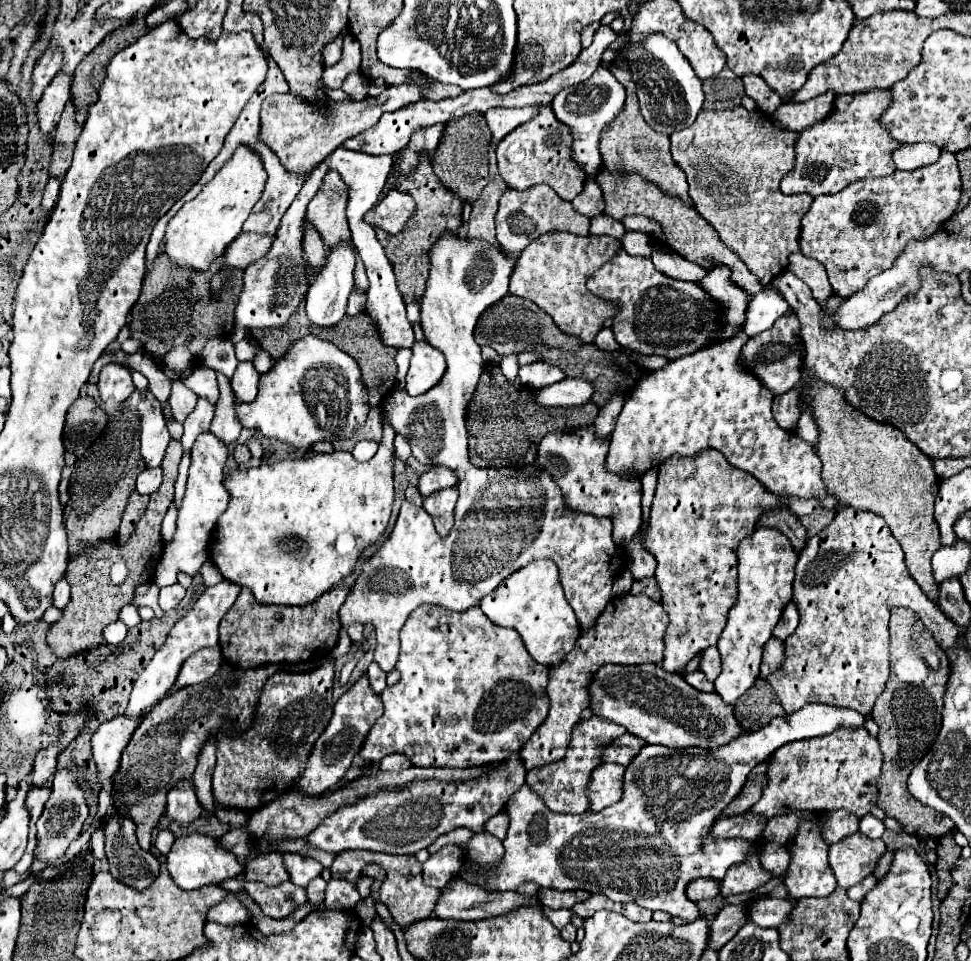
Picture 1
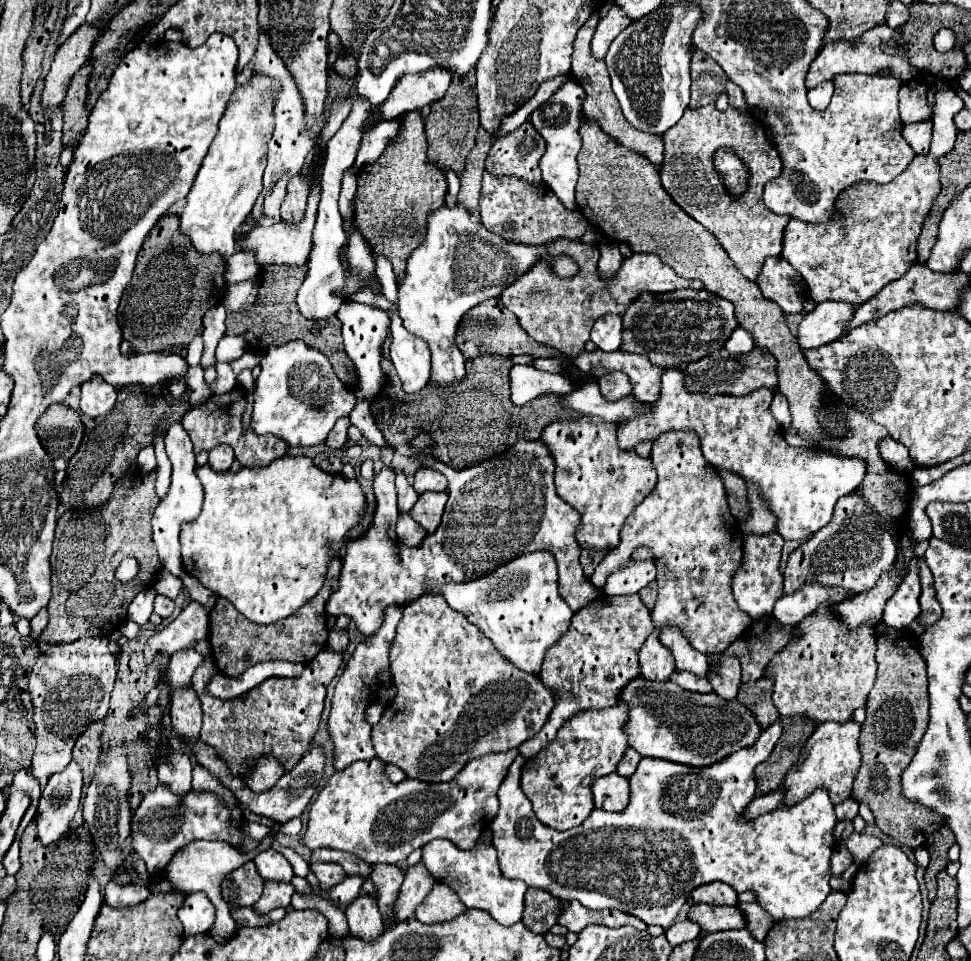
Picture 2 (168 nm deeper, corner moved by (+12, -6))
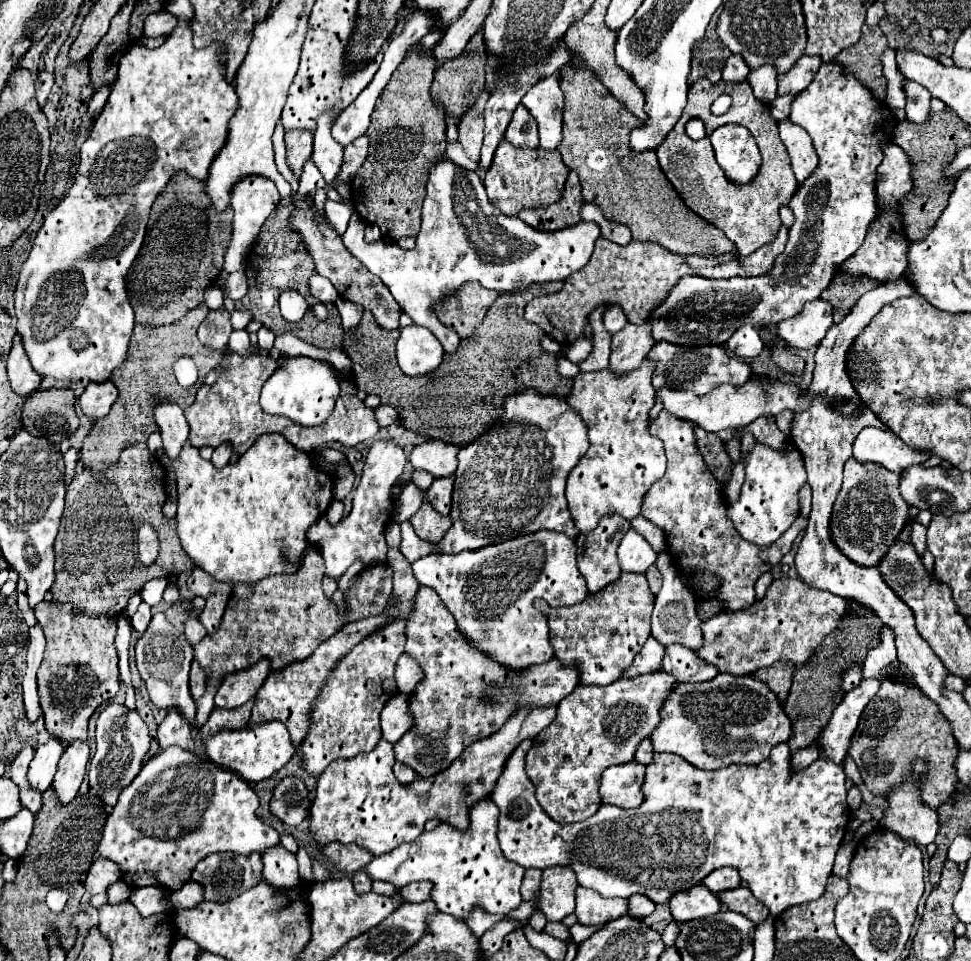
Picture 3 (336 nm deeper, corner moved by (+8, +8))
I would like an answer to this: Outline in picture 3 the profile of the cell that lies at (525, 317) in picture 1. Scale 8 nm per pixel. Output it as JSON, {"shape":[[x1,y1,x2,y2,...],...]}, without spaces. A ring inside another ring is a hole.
{"shape":[[468,281,456,293,444,297,444,301,434,303,432,309,444,325,456,329,464,339,482,323,486,311,496,299,496,293,490,289,476,281]]}

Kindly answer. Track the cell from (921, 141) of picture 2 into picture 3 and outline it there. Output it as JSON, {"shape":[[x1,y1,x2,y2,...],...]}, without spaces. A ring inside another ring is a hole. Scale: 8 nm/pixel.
{"shape":[[904,81,904,95,906,95,906,119,908,121,924,121,930,113,930,99,932,95,922,85,916,85,914,81]]}

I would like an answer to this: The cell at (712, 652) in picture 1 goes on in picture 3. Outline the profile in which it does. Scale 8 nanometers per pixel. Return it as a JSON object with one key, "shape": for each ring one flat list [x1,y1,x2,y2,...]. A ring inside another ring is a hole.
{"shape":[[662,553,660,555,660,569,662,569,662,591,656,595,656,607,652,613,652,637,656,637,656,641,664,647,680,643,684,647,690,647,696,651,696,645,700,645,702,641,702,633,700,633,700,619,696,613,696,597,684,587,684,583,678,579,676,567,672,563,672,559]]}

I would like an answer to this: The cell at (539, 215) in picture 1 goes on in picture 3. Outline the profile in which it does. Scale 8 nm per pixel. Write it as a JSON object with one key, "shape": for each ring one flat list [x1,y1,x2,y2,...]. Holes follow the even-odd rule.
{"shape":[[502,139,494,153,494,163,484,175,484,187,494,207,498,207,502,213,516,215,520,209,532,209,532,207,556,203,560,199,568,173,570,171,556,149,546,151,540,147,538,149,514,147,506,139]]}

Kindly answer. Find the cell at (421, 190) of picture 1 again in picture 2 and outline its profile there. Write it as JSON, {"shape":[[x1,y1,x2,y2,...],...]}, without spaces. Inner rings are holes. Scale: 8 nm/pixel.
{"shape":[[410,111,404,115,404,135,400,135,396,147,392,151,384,151,384,155,372,163,372,167,364,167,358,175,358,191,356,191,356,223,372,247,376,255,384,255,390,259,394,267,396,279,404,279,404,269,410,253,420,247,426,239,426,221,432,211,438,211,446,201,446,177,444,173,434,165,428,163,426,157,426,137,424,137,424,123,420,117,420,111]]}

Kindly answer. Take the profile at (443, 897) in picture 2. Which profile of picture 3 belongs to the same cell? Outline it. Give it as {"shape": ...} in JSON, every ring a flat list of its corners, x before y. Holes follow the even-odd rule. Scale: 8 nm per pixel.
{"shape":[[428,881,410,883,410,885,406,885,406,887,400,889,400,895,408,903,422,903,422,901,430,899,430,885,428,885]]}

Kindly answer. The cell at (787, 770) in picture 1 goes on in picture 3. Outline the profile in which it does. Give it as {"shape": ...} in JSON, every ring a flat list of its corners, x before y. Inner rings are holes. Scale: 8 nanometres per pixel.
{"shape":[[862,679,858,687,854,687,844,695,842,703,834,709,832,719,828,721,824,733,818,737,822,755,830,757,836,763,842,763,842,759,848,753,848,745,858,725,858,719,868,701,878,693,878,689,880,679]]}

